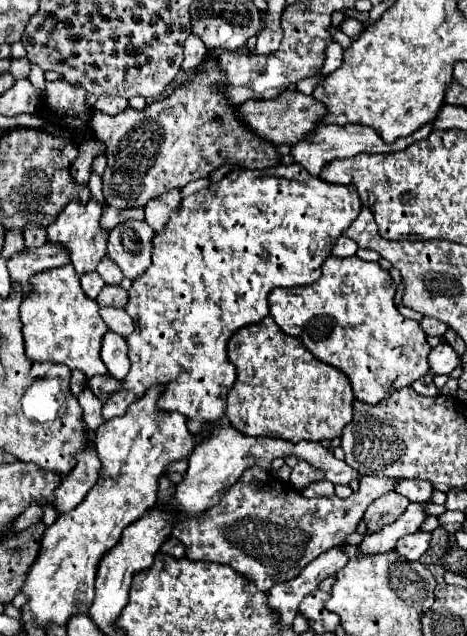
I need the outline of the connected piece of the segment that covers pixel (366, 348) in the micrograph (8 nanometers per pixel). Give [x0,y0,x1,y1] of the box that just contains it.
[269,256,431,404]

